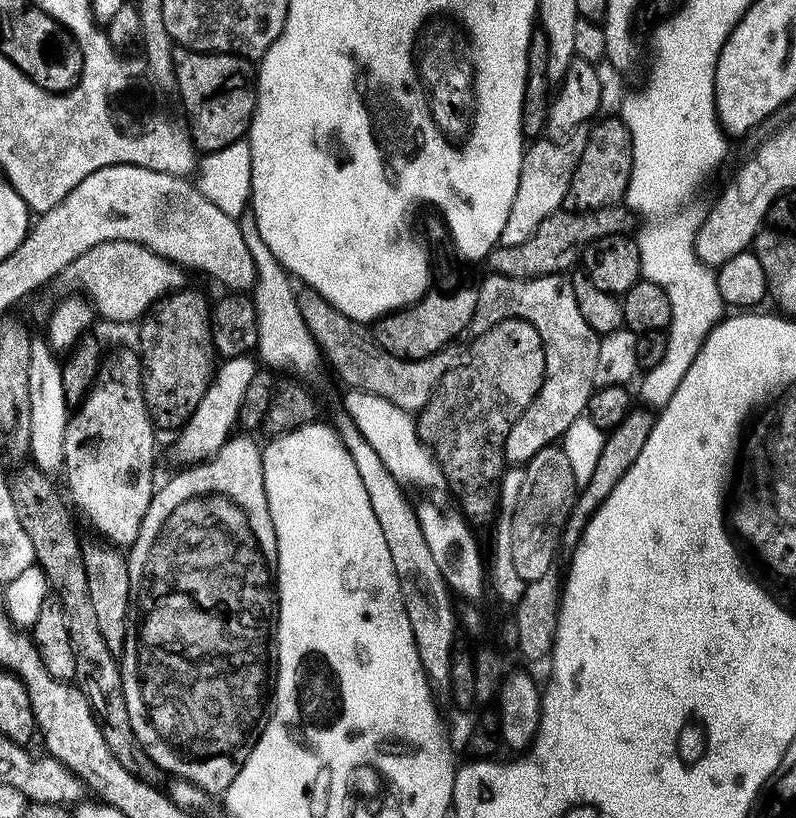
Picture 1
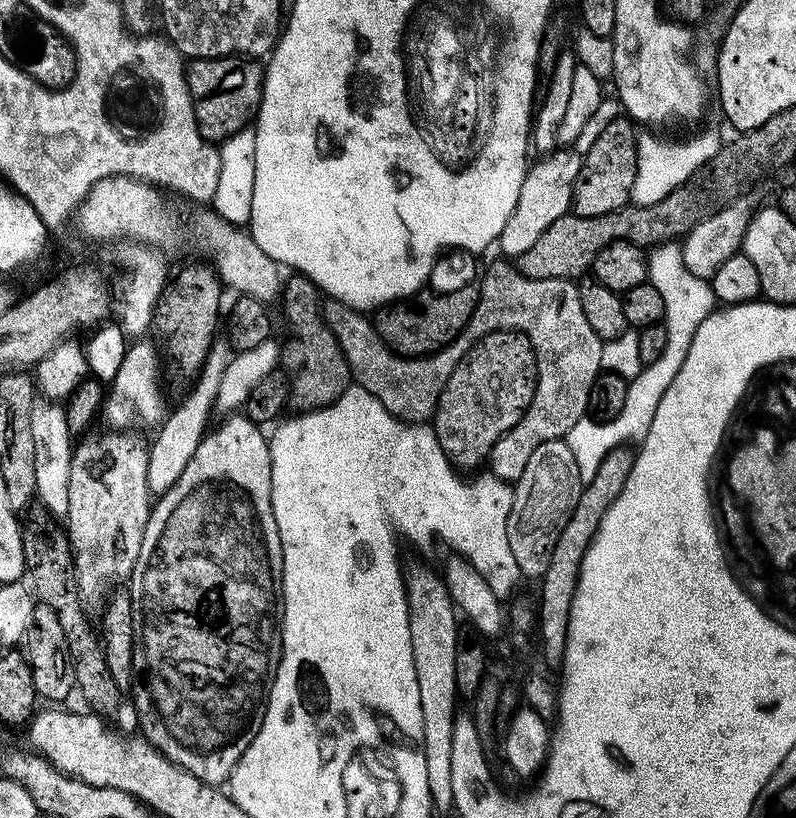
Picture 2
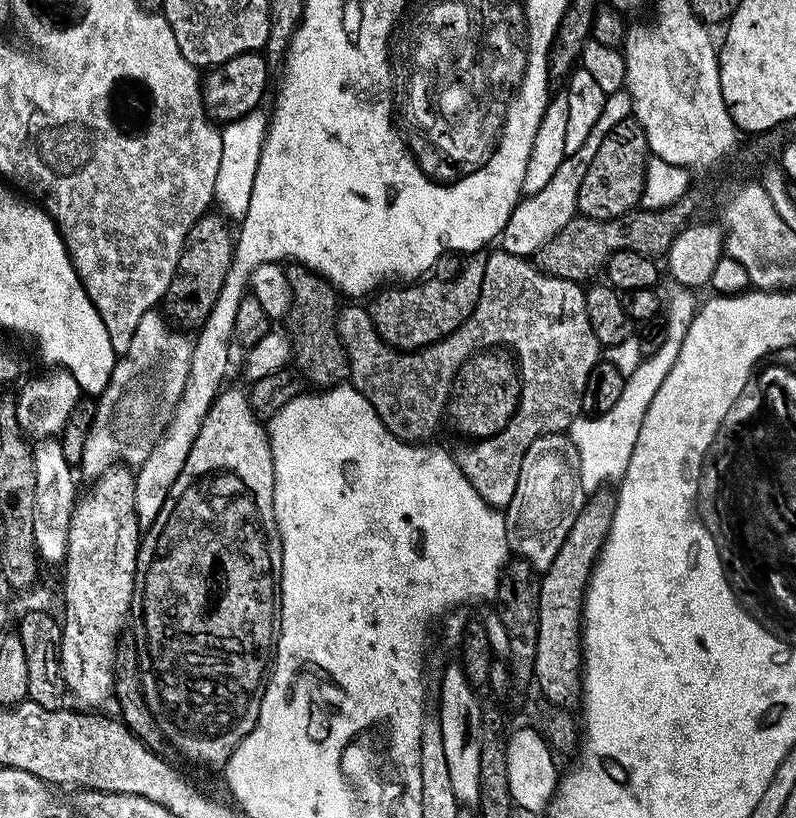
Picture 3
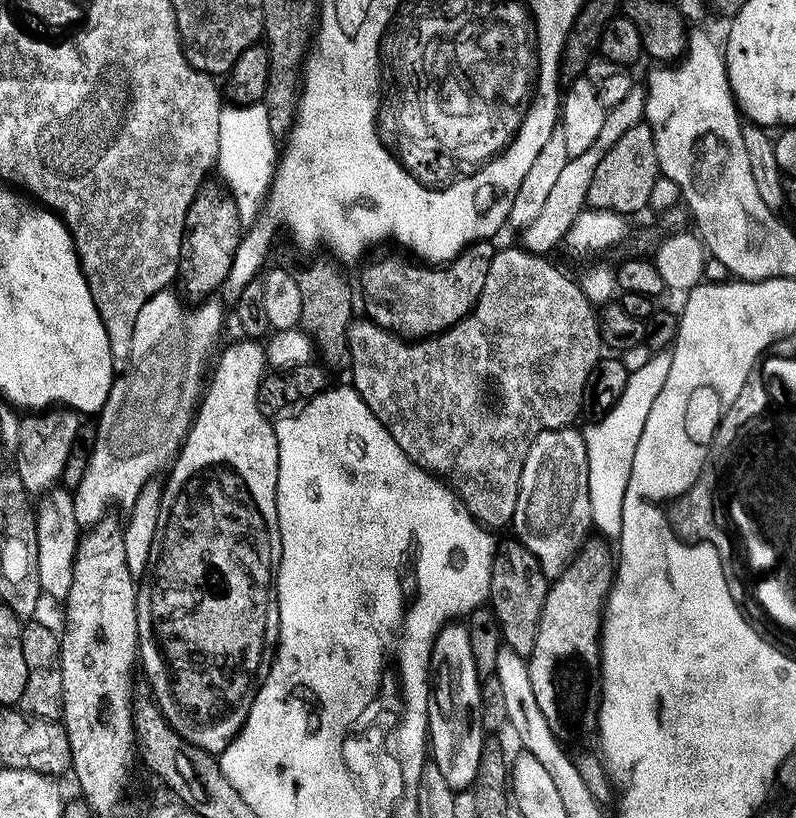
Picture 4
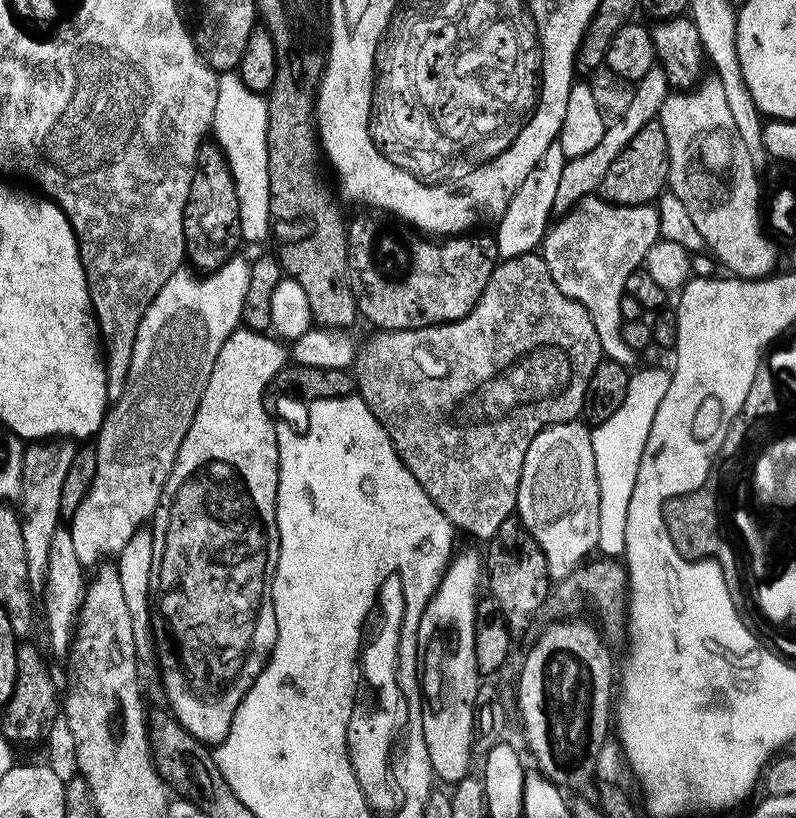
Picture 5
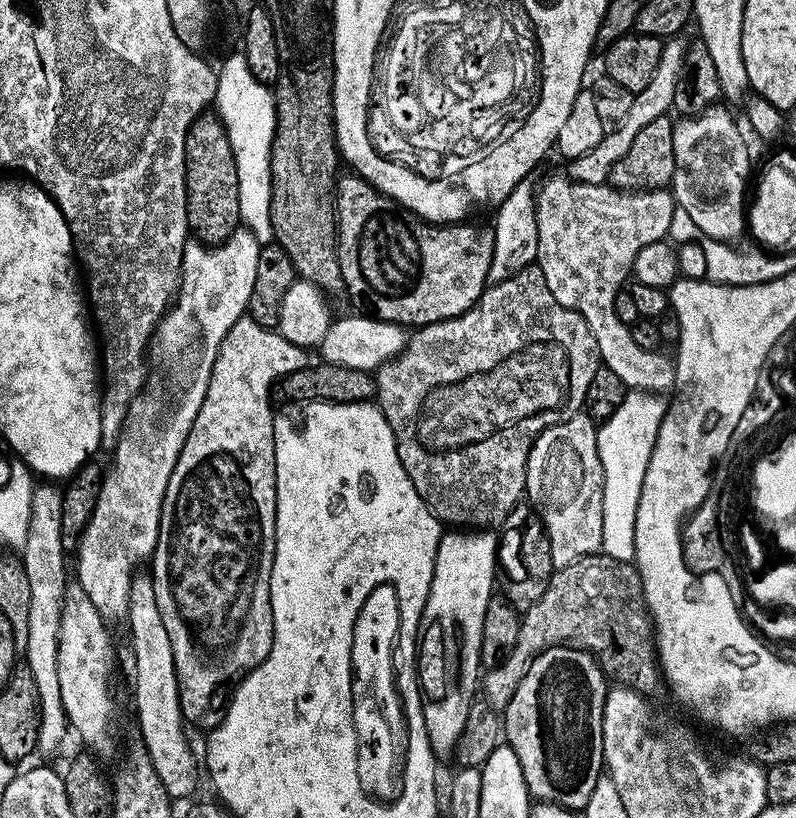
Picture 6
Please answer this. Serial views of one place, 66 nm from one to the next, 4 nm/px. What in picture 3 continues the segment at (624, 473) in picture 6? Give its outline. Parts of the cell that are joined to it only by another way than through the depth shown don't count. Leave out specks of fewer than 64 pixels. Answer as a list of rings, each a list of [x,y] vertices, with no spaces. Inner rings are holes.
[[[675,290],[666,296],[666,321],[668,337],[665,345],[652,357],[643,357],[633,372],[627,373],[622,395],[618,397],[614,410],[606,410],[601,416],[585,416],[572,421],[570,435],[578,450],[580,459],[580,485],[586,494],[595,494],[611,480],[619,481],[632,463],[634,446],[638,442],[638,434],[642,426],[642,418],[646,418],[646,410],[650,410],[650,402],[654,402],[654,394],[666,382],[666,374],[674,366],[678,358],[678,350],[682,350],[682,342],[686,338],[686,330],[692,317],[696,315],[698,300],[688,290]]]

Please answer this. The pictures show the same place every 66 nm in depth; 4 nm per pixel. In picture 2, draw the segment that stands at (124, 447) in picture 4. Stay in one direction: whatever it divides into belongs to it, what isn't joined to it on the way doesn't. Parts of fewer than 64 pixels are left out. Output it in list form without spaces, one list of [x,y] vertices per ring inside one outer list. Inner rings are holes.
[[[140,338],[127,345],[122,366],[118,366],[118,374],[110,382],[102,407],[102,416],[114,427],[111,429],[128,430],[131,429],[128,428],[131,424],[141,424],[152,430],[163,424],[166,407],[164,408],[164,388],[160,385],[162,352],[157,345],[156,348],[148,338]]]

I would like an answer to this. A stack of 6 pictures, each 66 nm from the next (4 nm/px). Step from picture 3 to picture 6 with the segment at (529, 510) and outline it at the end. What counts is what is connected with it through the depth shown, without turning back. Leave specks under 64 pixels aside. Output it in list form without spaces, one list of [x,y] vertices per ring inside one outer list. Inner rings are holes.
[[[581,410],[577,416],[545,428],[539,438],[533,442],[526,466],[526,486],[524,495],[527,503],[540,516],[546,534],[550,538],[550,554],[553,569],[566,566],[583,556],[594,556],[601,551],[602,542],[602,494],[604,493],[604,475],[602,458],[598,458],[597,421]]]

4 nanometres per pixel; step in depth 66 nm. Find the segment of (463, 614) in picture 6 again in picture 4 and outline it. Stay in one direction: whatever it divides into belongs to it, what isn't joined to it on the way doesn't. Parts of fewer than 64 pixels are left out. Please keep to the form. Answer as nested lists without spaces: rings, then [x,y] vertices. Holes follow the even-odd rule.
[[[448,622],[431,641],[430,691],[428,693],[428,748],[430,758],[442,770],[453,790],[473,787],[486,729],[480,720],[482,678],[474,666],[470,634],[460,622]]]

